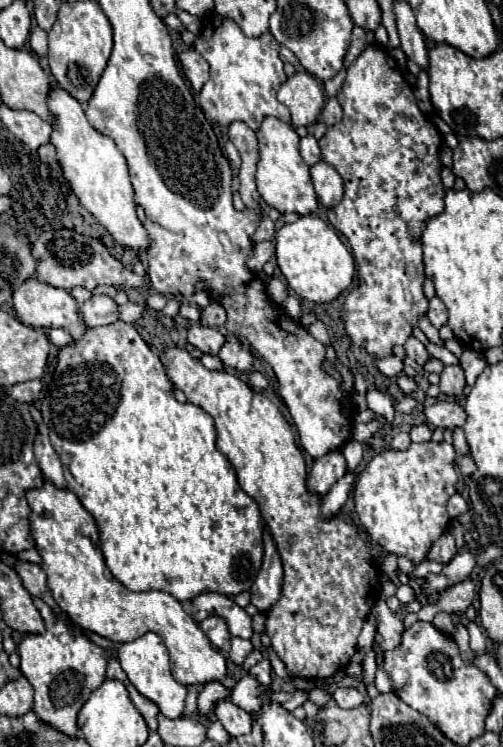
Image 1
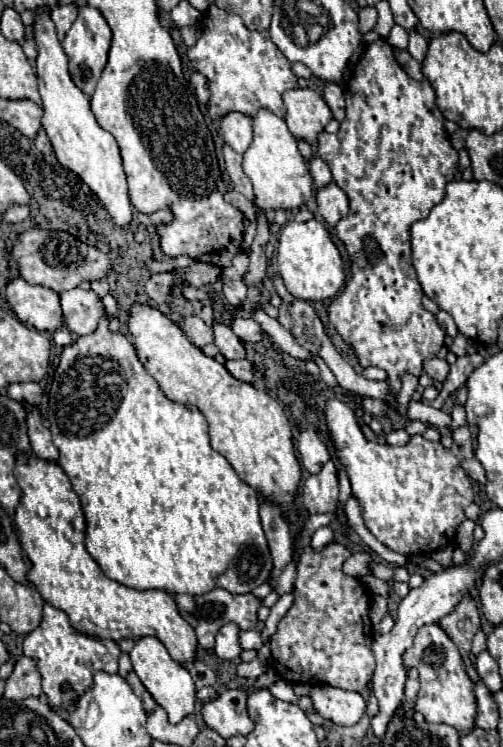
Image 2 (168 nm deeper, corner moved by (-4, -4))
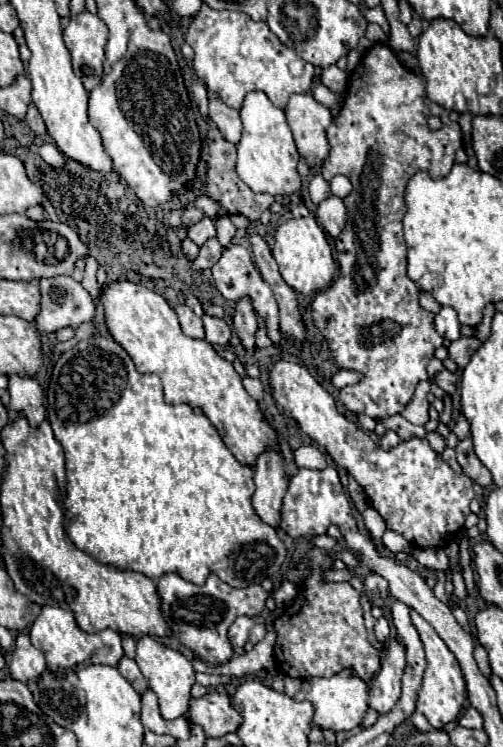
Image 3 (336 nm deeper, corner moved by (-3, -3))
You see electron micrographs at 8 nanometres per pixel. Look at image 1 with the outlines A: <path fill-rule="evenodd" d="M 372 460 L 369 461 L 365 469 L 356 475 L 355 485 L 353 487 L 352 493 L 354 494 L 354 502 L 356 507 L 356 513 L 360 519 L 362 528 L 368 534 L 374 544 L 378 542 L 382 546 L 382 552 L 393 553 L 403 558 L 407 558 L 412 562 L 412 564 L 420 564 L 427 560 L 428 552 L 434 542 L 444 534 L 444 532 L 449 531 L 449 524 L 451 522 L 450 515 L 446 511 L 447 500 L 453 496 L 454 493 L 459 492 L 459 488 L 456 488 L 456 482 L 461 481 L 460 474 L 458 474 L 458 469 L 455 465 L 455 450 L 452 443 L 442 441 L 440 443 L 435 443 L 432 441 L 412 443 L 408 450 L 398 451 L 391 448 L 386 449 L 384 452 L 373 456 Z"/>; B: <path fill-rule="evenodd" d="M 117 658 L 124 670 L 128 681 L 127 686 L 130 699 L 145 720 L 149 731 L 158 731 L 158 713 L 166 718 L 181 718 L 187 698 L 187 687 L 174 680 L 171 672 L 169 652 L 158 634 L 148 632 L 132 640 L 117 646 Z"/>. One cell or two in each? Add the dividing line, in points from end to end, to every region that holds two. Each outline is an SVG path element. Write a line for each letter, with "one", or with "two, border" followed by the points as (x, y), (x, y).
A: one
B: two, border (128, 681), (144, 696), (149, 698), (160, 712)

